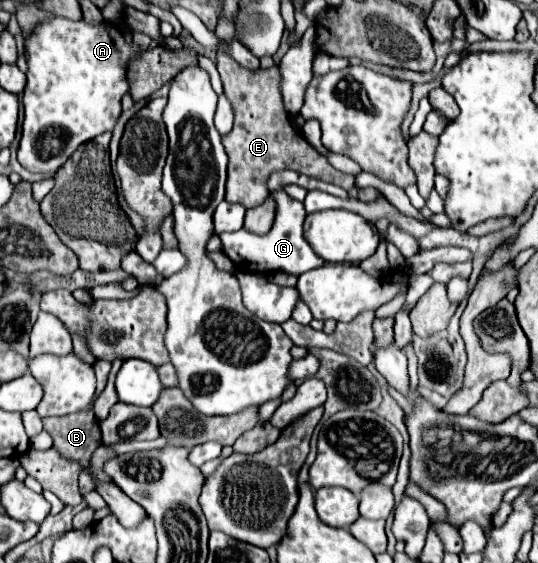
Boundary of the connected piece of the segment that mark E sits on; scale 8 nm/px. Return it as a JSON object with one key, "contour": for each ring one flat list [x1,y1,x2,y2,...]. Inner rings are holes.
{"contour":[[216,52,216,68,224,84,224,96,234,108,234,128,222,138,224,150,228,154,228,182,226,182,226,200,232,204,242,204,252,208,252,194,264,186,264,180,270,172,292,168,300,174,332,182,344,190,354,188,354,176,338,172,330,162,320,156,304,136,292,126,290,116,284,112,282,96,278,90,278,66,270,70,250,72,242,68,228,52]]}

